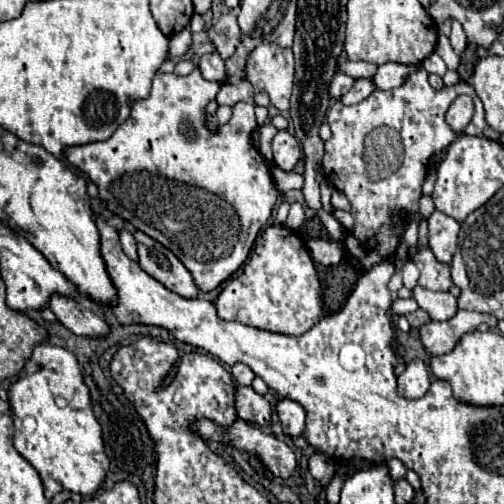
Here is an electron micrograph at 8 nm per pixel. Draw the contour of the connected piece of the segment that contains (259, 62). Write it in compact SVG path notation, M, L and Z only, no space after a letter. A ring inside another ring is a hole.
M274 42L256 46L246 60L244 78L252 84L254 92L266 92L270 104L278 110L288 110L294 86L294 56L290 48Z

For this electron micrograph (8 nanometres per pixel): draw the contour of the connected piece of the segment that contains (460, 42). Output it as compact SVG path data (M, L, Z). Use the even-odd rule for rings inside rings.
M452 20L450 44L452 44L452 48L454 48L454 52L456 52L458 56L460 56L460 54L464 52L464 48L466 48L466 34L464 34L464 30L462 30L462 26L460 26L458 20Z

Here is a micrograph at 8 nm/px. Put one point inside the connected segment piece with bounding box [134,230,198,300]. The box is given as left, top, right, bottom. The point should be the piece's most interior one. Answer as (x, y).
(161, 264)

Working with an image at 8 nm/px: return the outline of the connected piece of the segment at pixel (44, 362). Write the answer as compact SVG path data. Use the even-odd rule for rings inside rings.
M36 344L30 360L38 364L38 370L20 378L8 390L16 428L14 448L40 474L48 500L62 490L92 496L102 486L110 462L104 452L102 428L92 412L90 392L84 384L80 366L72 352L52 344ZM58 398L64 400L64 406L56 404Z

